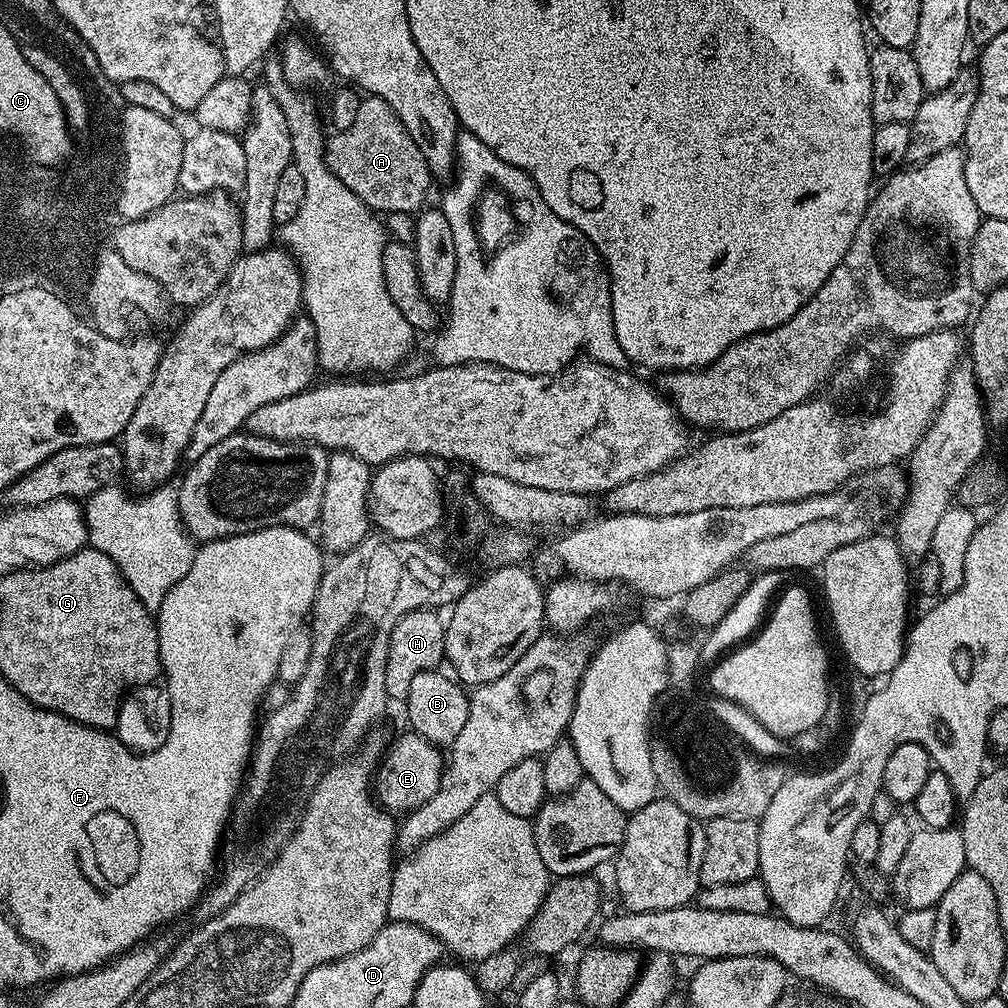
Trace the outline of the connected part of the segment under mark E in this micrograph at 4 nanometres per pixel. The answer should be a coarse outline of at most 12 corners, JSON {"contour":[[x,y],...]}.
{"contour":[[417,732],[386,748],[375,799],[407,814],[434,798],[446,756]]}

